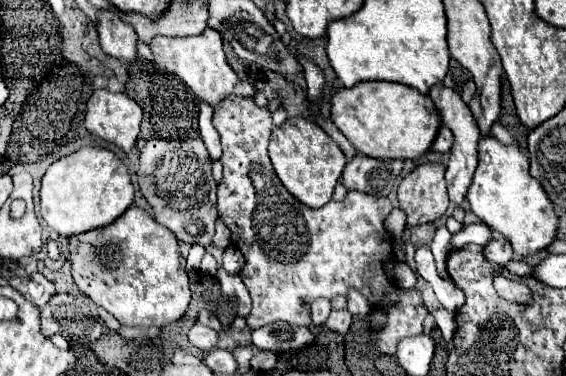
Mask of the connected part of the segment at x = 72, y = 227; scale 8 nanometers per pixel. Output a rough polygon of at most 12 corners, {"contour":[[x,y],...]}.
{"contour":[[81,146],[41,180],[39,208],[69,238],[133,204],[127,166]]}

